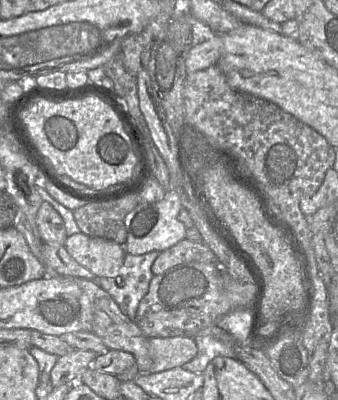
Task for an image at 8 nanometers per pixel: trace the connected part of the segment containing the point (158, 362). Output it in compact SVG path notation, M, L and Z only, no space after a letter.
M191 337L149 338L148 349L152 360L149 373L182 367L197 355L197 346Z

